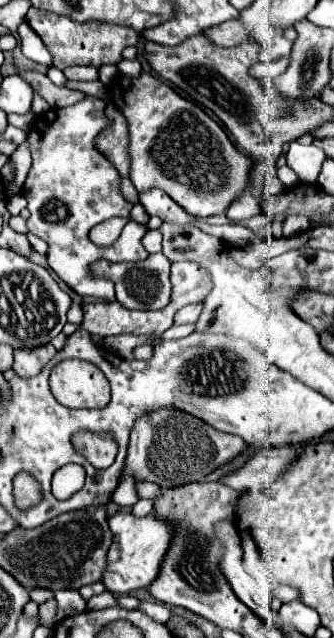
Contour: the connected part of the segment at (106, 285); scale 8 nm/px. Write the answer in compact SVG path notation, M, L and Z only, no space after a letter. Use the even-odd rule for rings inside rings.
M87 97L83 101L79 101L77 105L71 107L61 107L61 109L51 109L43 115L39 115L35 119L35 127L31 127L27 141L29 141L29 151L33 157L31 169L27 173L25 185L23 185L23 197L27 199L27 209L31 211L31 217L27 219L27 227L31 233L35 233L37 237L45 239L49 243L49 253L47 253L47 261L49 267L81 297L93 297L93 299L101 299L101 301L115 301L115 289L113 283L107 279L91 279L89 275L89 265L97 259L109 259L109 261L139 261L143 259L143 255L149 255L145 251L145 247L141 245L143 235L147 233L145 225L139 225L131 219L131 209L133 205L121 195L119 191L119 173L115 171L115 167L111 167L109 159L105 155L101 155L95 147L95 137L109 127L111 121L107 121L105 115L105 103L101 99L95 97ZM111 217L127 217L127 223L121 231L121 235L115 239L113 245L109 247L97 247L91 239L89 239L89 231L103 223L105 219Z

